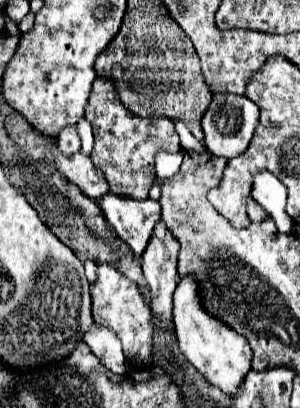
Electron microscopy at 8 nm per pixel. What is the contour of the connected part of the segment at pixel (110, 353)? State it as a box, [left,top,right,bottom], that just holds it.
[84,324,128,374]

